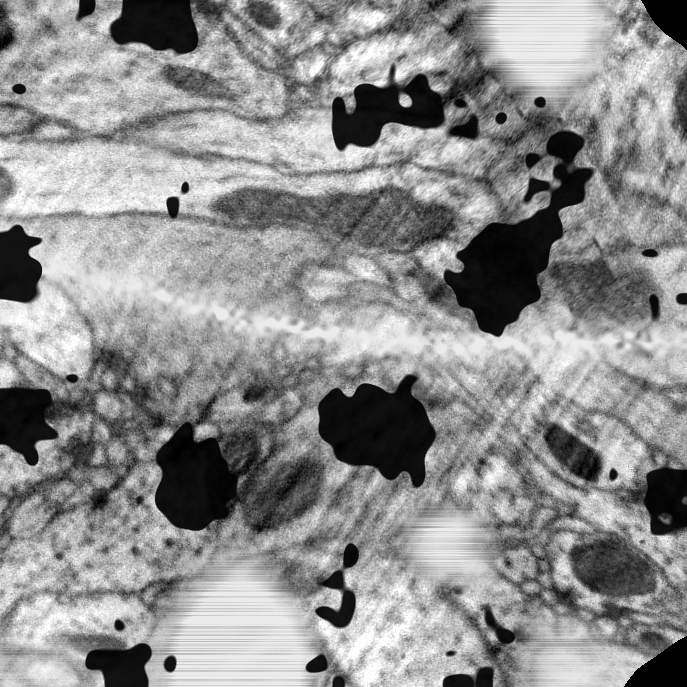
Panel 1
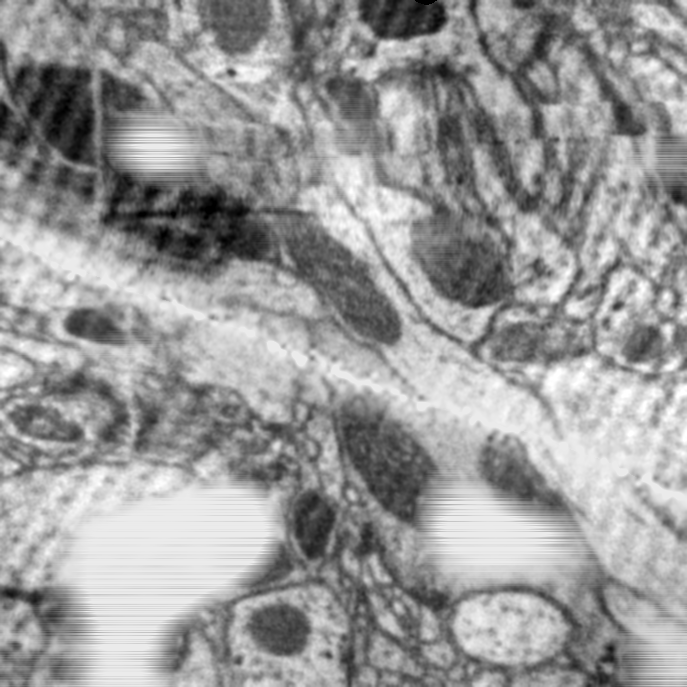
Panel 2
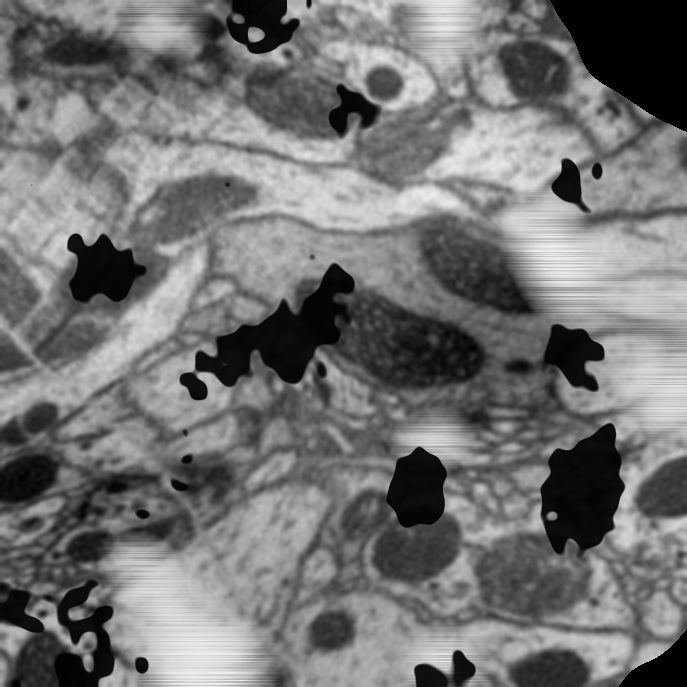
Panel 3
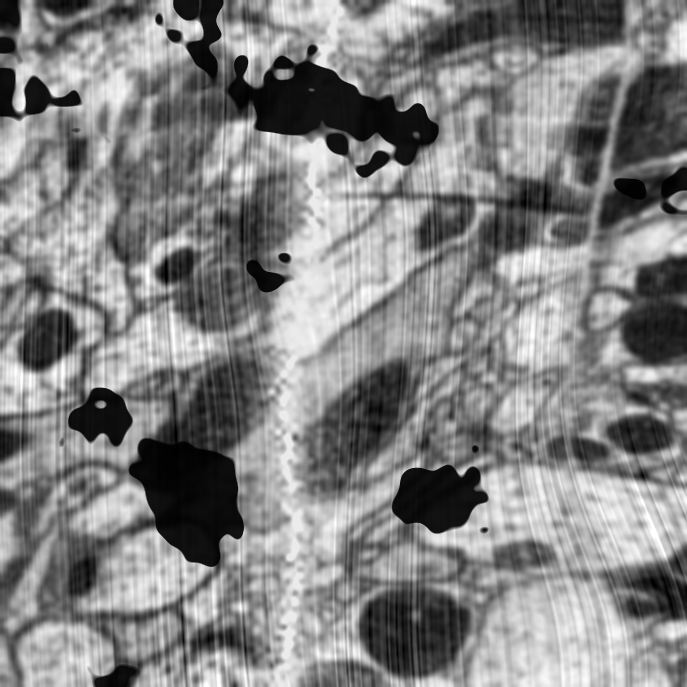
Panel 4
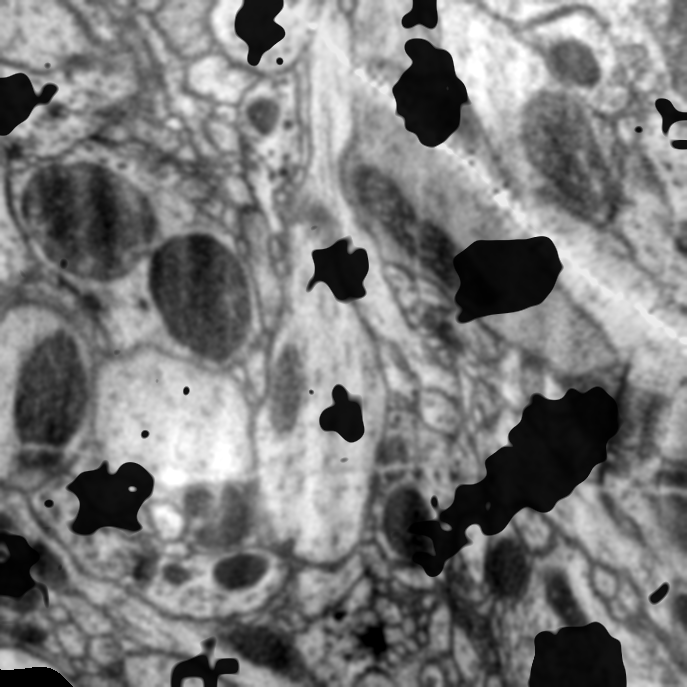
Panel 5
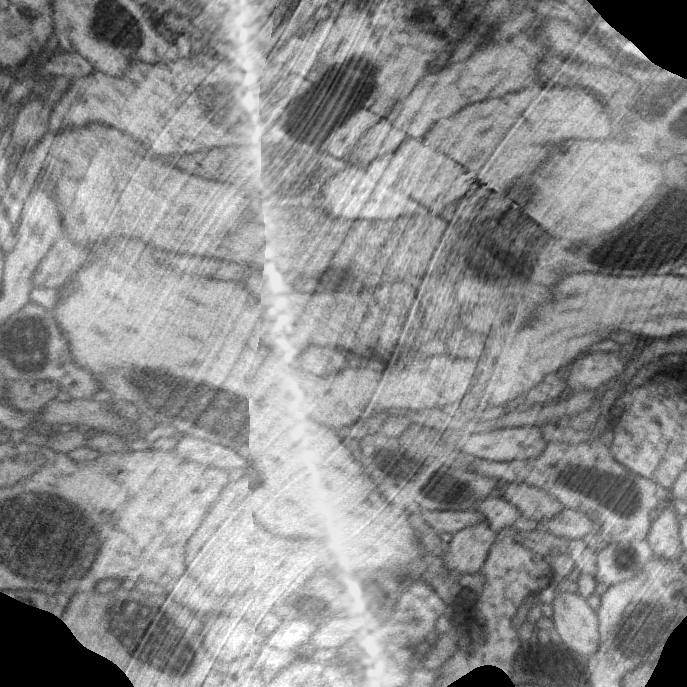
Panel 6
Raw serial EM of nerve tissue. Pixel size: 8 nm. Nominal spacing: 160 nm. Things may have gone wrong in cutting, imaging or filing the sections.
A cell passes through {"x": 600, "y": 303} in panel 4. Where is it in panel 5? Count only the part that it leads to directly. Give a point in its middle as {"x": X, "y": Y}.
{"x": 536, "y": 533}

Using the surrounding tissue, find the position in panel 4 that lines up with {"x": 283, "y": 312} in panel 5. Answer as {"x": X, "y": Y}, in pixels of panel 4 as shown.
{"x": 418, "y": 557}

